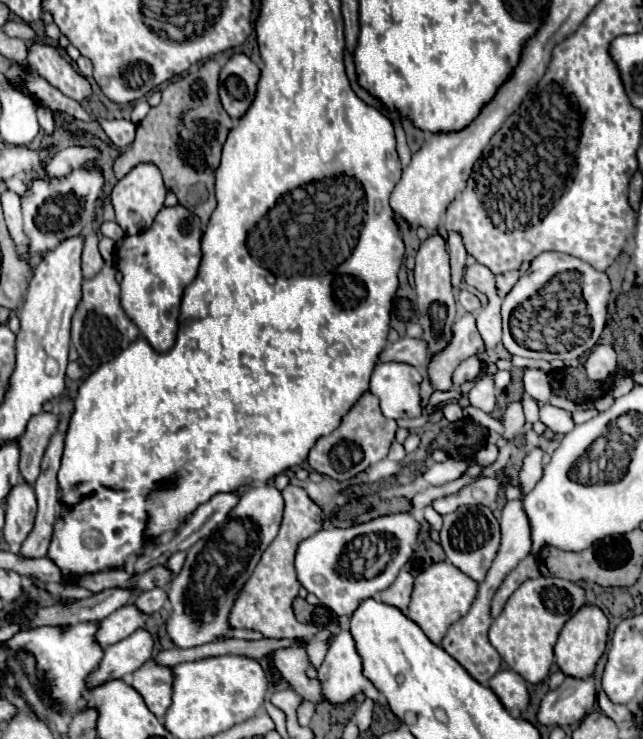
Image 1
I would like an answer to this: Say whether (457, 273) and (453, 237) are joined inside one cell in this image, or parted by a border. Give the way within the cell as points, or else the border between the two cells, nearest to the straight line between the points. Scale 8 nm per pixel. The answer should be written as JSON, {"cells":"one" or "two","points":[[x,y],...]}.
{"cells":"one","points":[[454,255]]}

